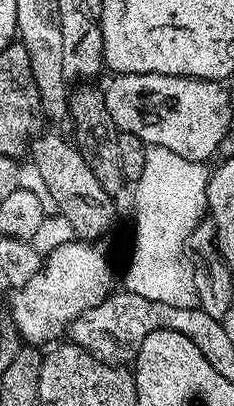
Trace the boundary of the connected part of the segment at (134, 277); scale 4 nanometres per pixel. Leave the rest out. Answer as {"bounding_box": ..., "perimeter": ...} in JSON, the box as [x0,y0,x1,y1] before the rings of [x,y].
{"bounding_box":[124,146,210,307],"perimeter":[[[163,146],[146,147],[143,174],[135,181],[133,192],[133,253],[125,272],[124,291],[167,306],[198,307],[187,249],[191,230],[207,212],[210,175],[200,160],[179,158],[175,150]]]}

